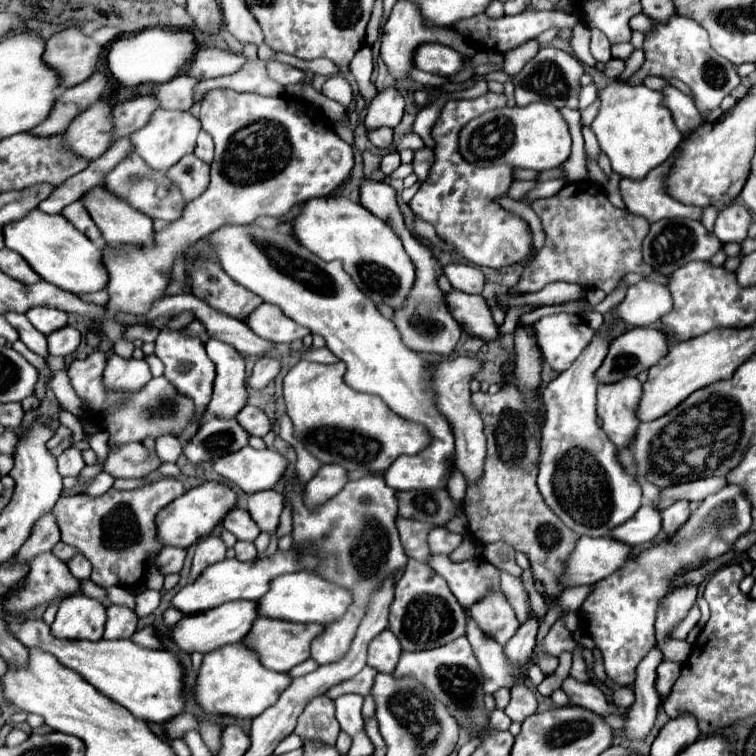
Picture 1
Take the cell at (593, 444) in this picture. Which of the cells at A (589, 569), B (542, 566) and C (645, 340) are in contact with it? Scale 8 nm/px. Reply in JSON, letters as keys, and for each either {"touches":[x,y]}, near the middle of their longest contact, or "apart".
{"A":{"touches":[594,536]},"B":{"touches":[542,496]},"C":{"touches":[600,365]}}

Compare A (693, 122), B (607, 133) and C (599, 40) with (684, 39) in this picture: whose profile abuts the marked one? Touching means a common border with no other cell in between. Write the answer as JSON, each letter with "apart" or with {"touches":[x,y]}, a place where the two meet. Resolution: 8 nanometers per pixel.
{"A":{"touches":[696,107]},"B":{"touches":[632,84]},"C":"apart"}

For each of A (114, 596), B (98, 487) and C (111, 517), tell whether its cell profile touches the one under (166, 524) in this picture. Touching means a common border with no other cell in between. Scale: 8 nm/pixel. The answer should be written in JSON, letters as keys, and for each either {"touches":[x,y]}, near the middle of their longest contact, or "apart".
{"A":"apart","B":"apart","C":{"touches":[159,511]}}

